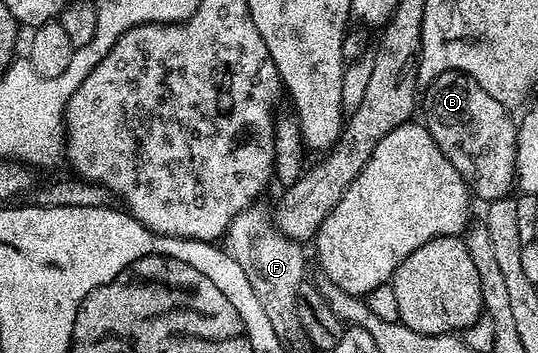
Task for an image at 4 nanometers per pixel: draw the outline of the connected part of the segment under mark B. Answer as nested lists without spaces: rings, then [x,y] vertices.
[[[456,69],[444,71],[432,84],[425,86],[420,109],[421,112],[422,109],[426,112],[424,124],[432,135],[432,139],[436,139],[436,143],[440,147],[440,151],[444,151],[448,163],[452,163],[452,167],[456,167],[456,171],[460,171],[460,175],[470,186],[471,194],[477,200],[479,197],[482,203],[489,203],[511,196],[510,188],[513,190],[516,185],[514,172],[516,171],[516,143],[518,142],[516,121],[515,118],[510,118],[513,117],[511,110],[496,103],[496,99],[492,99],[492,95],[488,95],[488,91],[484,91],[484,87],[480,87],[480,83],[476,83],[476,79],[472,79],[467,73]]]

